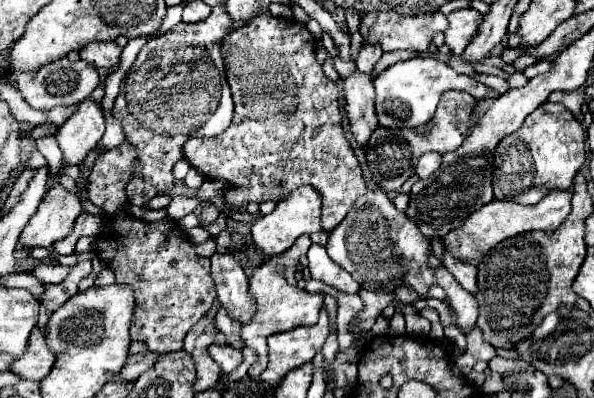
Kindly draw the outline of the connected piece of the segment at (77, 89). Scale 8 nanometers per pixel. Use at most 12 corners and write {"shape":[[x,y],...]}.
{"shape":[[67,57],[21,73],[17,89],[39,111],[85,101],[97,67]]}

